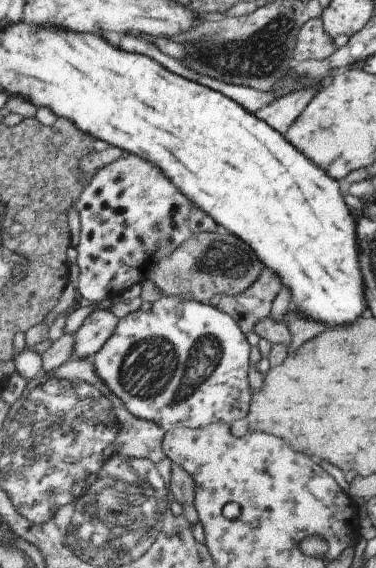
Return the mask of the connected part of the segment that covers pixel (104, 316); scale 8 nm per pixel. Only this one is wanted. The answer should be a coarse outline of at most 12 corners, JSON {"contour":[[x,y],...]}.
{"contour":[[94,311],[76,331],[76,359],[98,355],[122,319]]}

